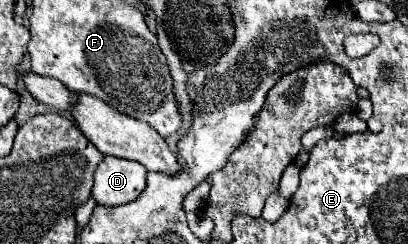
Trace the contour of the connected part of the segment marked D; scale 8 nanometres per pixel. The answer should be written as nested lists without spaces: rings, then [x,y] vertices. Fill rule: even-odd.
[[[105,156],[93,176],[91,196],[101,206],[121,206],[145,188],[147,170],[137,162]]]

